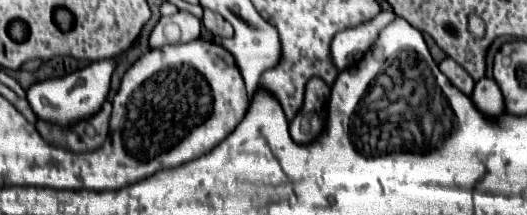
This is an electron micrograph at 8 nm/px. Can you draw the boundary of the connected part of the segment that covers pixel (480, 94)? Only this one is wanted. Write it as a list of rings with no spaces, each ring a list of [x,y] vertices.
[[[481,78],[475,82],[475,88],[471,92],[471,100],[475,108],[485,114],[487,118],[497,118],[505,114],[505,104],[503,104],[503,94],[493,78]]]

